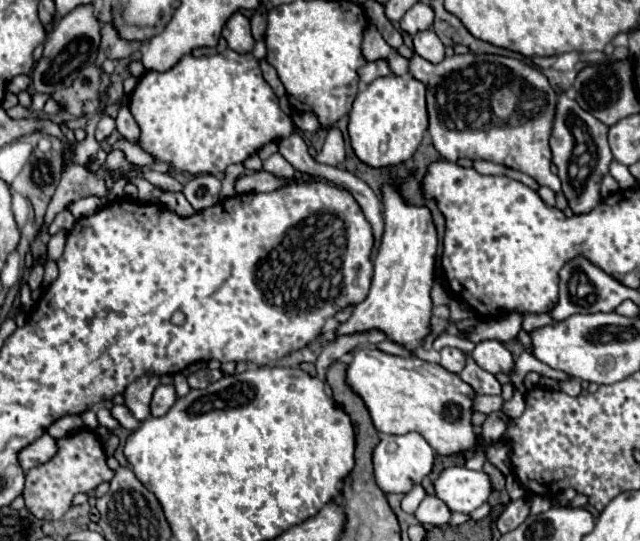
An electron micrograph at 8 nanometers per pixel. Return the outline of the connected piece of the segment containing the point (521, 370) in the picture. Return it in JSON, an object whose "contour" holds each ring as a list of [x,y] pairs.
{"contour":[[[523,352],[523,354],[519,356],[519,360],[515,362],[515,372],[511,374],[511,380],[513,380],[513,386],[515,386],[513,400],[521,400],[521,396],[525,394],[523,378],[525,378],[525,374],[527,374],[527,372],[531,372],[531,370],[541,372],[541,374],[547,374],[547,376],[551,376],[551,378],[555,378],[555,380],[563,380],[563,382],[571,380],[571,376],[569,376],[569,374],[565,374],[565,372],[555,372],[555,370],[547,368],[543,362],[539,362],[537,358],[533,358],[531,354]]]}

